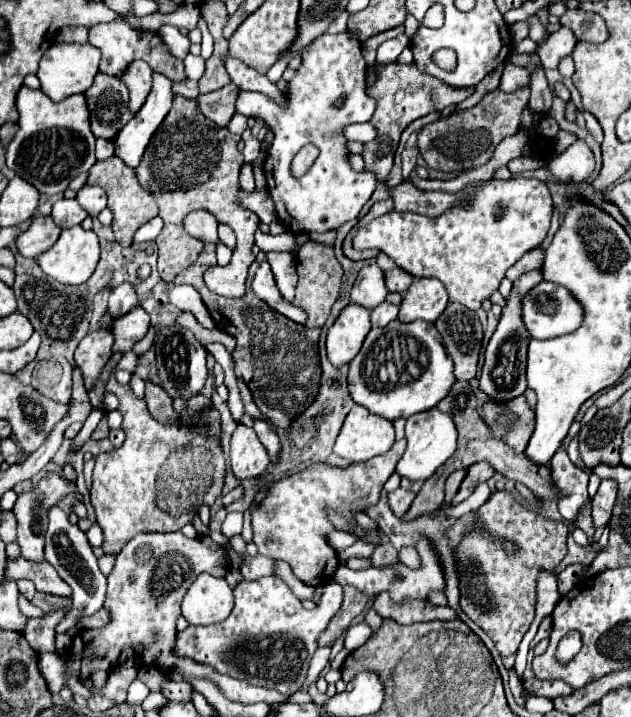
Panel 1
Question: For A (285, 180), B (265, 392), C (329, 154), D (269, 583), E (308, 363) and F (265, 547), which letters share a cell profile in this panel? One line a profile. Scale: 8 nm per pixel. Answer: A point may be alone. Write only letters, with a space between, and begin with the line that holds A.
A C
B E
D
F

